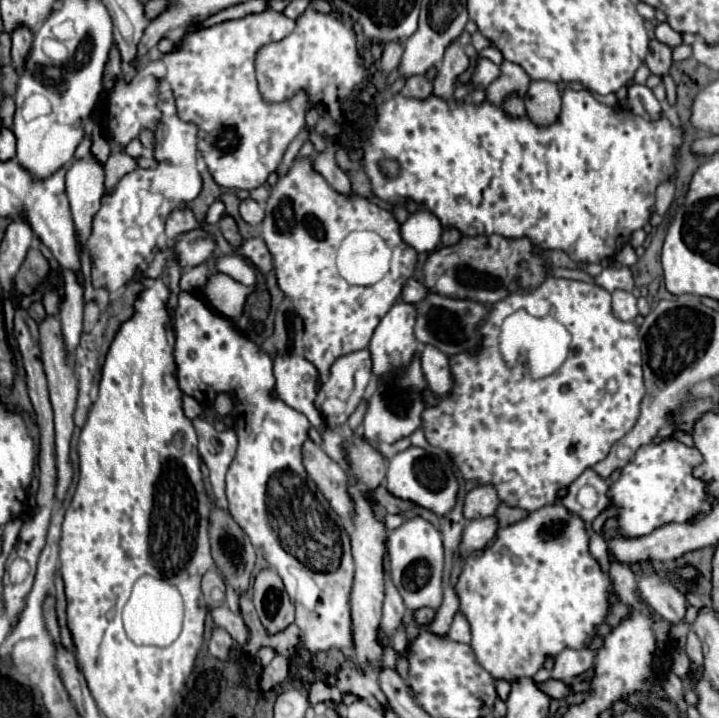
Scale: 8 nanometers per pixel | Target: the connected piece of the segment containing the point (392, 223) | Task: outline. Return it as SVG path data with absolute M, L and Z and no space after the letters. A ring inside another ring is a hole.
M296 157L294 159L292 169L284 177L280 177L276 181L276 185L270 189L270 197L266 201L264 211L266 211L266 217L262 221L262 237L264 237L270 253L274 255L274 271L278 277L278 285L292 299L292 307L296 311L294 351L298 355L302 355L304 359L308 359L310 363L314 363L320 371L320 379L326 381L330 365L338 357L368 347L374 329L378 327L378 323L382 321L386 311L390 311L390 307L396 303L406 279L412 275L412 271L416 267L416 251L402 241L400 225L390 211L380 209L378 205L370 203L364 197L358 197L358 195L346 197L346 195L336 193L326 183L326 179L322 179L322 175L318 175L318 171L314 171L312 157ZM352 231L374 231L384 239L384 243L392 251L390 271L374 285L356 287L356 285L346 283L346 279L342 275L338 275L336 253L338 253L342 239Z

